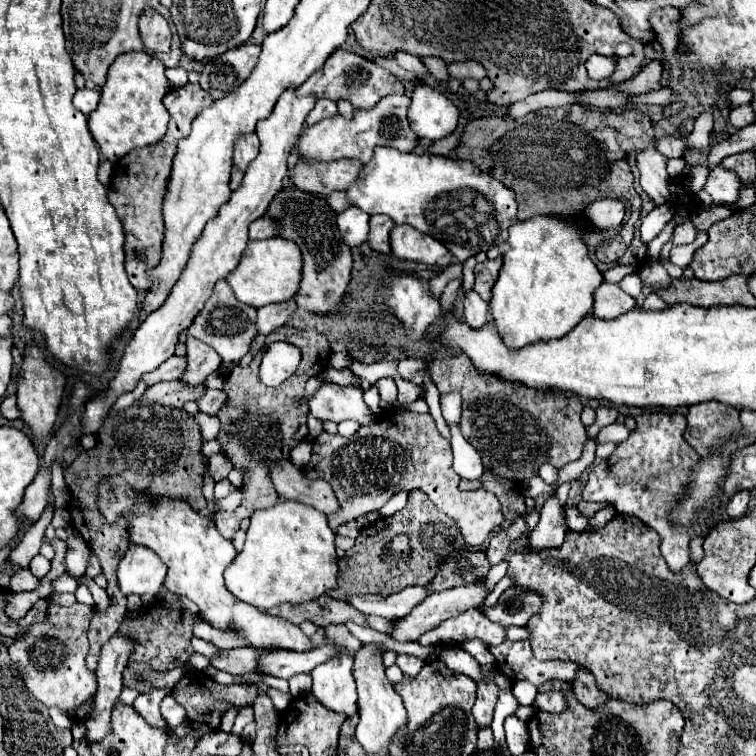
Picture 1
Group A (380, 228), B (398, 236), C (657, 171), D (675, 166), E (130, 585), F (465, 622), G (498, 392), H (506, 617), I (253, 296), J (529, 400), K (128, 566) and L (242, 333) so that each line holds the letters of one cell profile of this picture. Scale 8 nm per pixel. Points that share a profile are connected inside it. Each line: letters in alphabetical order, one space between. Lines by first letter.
A
B
C
D
E K
F
G J
H
I
L

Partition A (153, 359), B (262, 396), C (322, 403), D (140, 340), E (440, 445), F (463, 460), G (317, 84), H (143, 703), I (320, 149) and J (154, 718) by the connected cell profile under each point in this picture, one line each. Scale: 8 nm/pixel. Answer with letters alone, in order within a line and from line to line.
A D
B
C
E
F
G
H J
I

